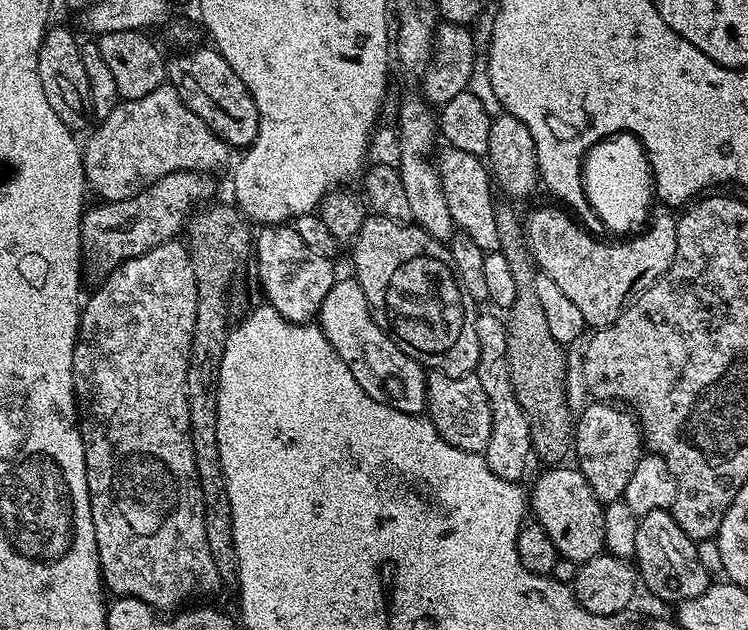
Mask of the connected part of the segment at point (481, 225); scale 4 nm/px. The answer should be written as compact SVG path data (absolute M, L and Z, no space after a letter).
M441 147L435 153L436 173L440 176L442 190L446 194L446 206L450 206L450 218L459 231L470 234L484 253L498 249L498 222L494 222L497 201L492 200L494 181L487 163L474 154L466 154L457 148Z

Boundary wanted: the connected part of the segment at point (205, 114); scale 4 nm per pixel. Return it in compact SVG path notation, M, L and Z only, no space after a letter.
M200 47L181 51L176 54L180 56L173 60L171 57L167 61L167 83L180 95L182 102L186 102L186 106L194 110L194 114L198 114L198 118L202 118L202 122L206 122L210 130L214 130L216 136L225 140L233 149L247 149L248 145L256 141L258 134L258 106L254 106L250 90L246 90L242 78L238 78L238 74L230 70L226 58L222 58L215 47Z

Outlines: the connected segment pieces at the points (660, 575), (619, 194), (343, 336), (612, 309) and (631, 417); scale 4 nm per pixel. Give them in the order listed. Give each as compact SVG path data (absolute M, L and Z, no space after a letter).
M659 508L638 519L638 534L634 534L634 563L638 569L639 579L669 606L681 604L683 600L698 598L710 583L708 572L700 561L697 541L691 540L674 522L671 511Z
M618 132L603 138L589 148L582 170L589 209L610 231L622 236L637 231L647 221L650 202L654 200L651 161L635 135Z
M355 278L337 279L320 307L318 327L324 332L330 346L334 346L342 362L346 362L358 386L362 386L362 390L366 390L374 402L382 402L411 416L425 411L428 403L428 376L425 369L414 358L402 354L396 343L373 322L362 286Z
M555 207L536 208L524 220L532 259L537 269L550 277L562 294L578 306L589 329L610 326L674 262L677 217L664 210L656 221L647 225L648 232L621 239L621 244L607 244L583 232L580 229L583 227L563 207Z
M596 400L587 403L575 419L572 450L578 460L576 467L605 504L623 497L634 467L644 454L643 431L631 409L613 401Z

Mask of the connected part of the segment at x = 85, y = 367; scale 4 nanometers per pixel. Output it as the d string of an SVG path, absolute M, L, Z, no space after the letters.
M174 239L162 246L154 246L154 250L146 250L146 254L138 254L122 262L110 275L103 277L101 284L104 285L89 300L87 297L83 301L80 333L76 335L72 363L72 377L76 387L76 402L80 419L80 437L84 443L86 458L86 482L92 503L94 534L98 542L100 575L104 578L105 589L113 597L133 596L157 610L176 610L189 602L203 601L200 600L203 596L212 596L219 588L222 588L218 566L214 566L214 554L210 554L210 542L206 542L202 486L198 478L198 470L194 466L194 446L190 438L190 402L186 394L188 355L192 352L192 335L198 310L198 286L194 278L194 266L188 256L187 247L179 239Z

